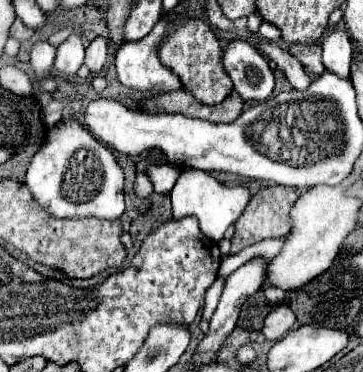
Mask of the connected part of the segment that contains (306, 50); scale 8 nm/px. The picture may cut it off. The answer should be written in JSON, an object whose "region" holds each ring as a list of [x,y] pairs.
{"region":[[[292,45],[290,53],[304,65],[304,69],[312,75],[322,75],[324,65],[320,61],[320,47],[314,45]]]}

